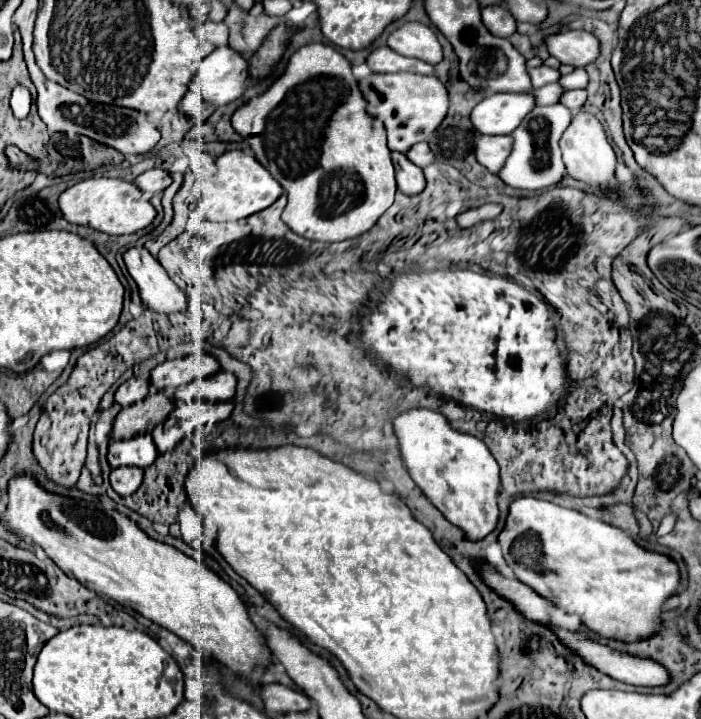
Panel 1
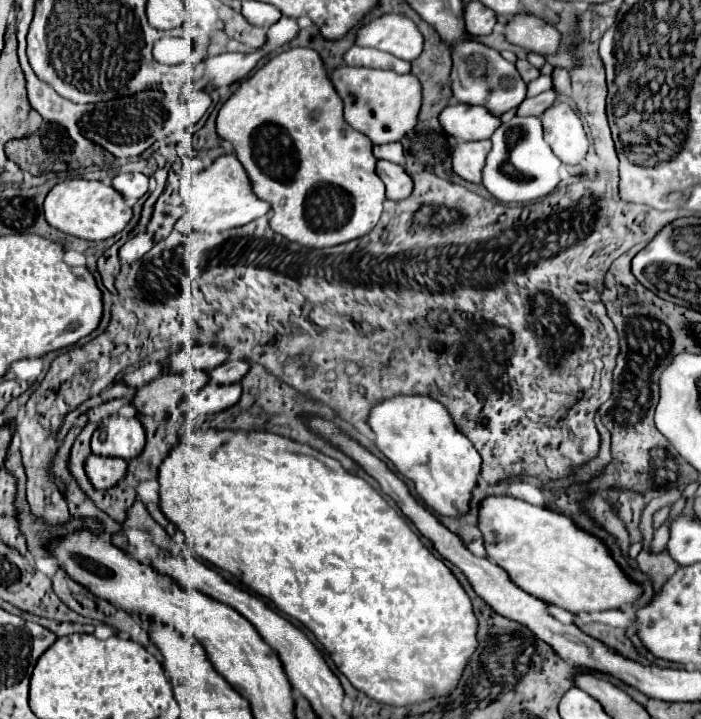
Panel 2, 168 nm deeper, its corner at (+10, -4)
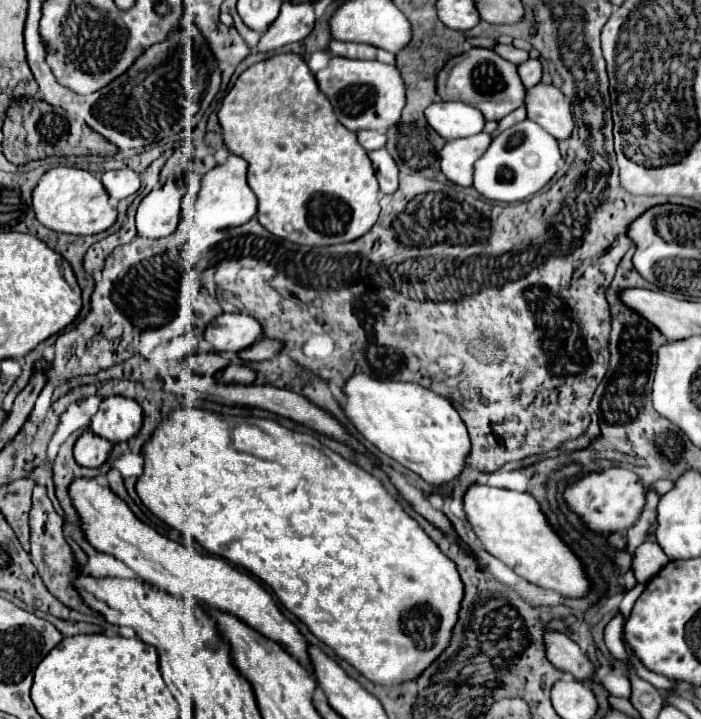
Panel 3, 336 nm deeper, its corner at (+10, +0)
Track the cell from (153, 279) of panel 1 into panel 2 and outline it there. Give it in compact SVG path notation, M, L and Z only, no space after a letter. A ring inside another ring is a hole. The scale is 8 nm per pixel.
M140 232L136 238L130 238L122 248L120 248L120 262L136 262L142 258L150 248L154 246L154 236L150 232Z

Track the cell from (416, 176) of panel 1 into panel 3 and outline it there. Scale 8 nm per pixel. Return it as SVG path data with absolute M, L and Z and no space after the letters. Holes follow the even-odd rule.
M376 150L368 154L374 170L376 170L376 178L380 182L380 192L382 194L392 194L398 190L400 178L398 178L398 166L394 162L394 158L386 152L386 150Z

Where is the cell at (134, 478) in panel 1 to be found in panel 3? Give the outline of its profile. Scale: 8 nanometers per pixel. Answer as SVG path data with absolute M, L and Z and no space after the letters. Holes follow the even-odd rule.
M90 430L84 432L76 446L74 446L74 458L84 468L100 468L112 452L112 442L92 434Z

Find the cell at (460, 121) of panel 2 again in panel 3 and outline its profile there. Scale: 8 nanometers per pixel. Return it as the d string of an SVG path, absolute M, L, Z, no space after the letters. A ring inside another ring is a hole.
M434 102L426 108L426 120L446 140L474 136L486 122L478 108L462 102Z

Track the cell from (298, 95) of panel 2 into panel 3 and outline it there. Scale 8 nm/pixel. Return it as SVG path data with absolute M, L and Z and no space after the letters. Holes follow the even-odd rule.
M284 52L282 66L270 56L242 72L224 96L218 120L230 152L248 162L248 186L258 198L256 216L274 236L294 244L332 246L352 242L376 224L380 188L368 152L360 146L356 134L338 122L328 98L320 92L314 74L300 54Z

